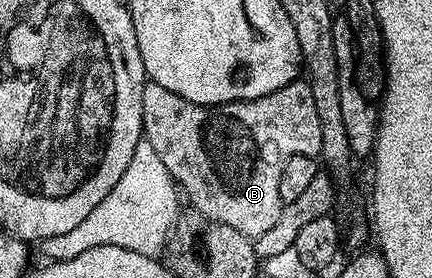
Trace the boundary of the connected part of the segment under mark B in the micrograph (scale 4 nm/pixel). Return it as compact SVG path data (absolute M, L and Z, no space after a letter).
M300 78L294 82L289 82L284 88L277 89L276 92L272 92L268 96L260 96L251 102L226 102L223 106L197 106L172 92L168 92L168 88L160 88L160 84L147 81L144 88L144 104L142 105L142 132L144 141L152 144L152 148L156 148L156 156L160 156L160 160L164 160L164 168L168 168L168 172L174 177L175 183L181 187L184 194L190 197L190 202L194 205L191 207L197 213L208 216L220 224L228 224L228 228L236 228L236 232L244 232L244 236L253 239L264 236L264 232L268 232L268 228L272 228L272 224L276 224L276 220L280 220L280 212L284 205L280 196L280 175L283 171L283 164L289 159L286 150L300 148L300 144L298 144L300 138L298 138L298 134L294 136L294 132L302 132L302 148L316 148L316 146L320 146L318 145L318 138L323 138L311 86L309 81Z

